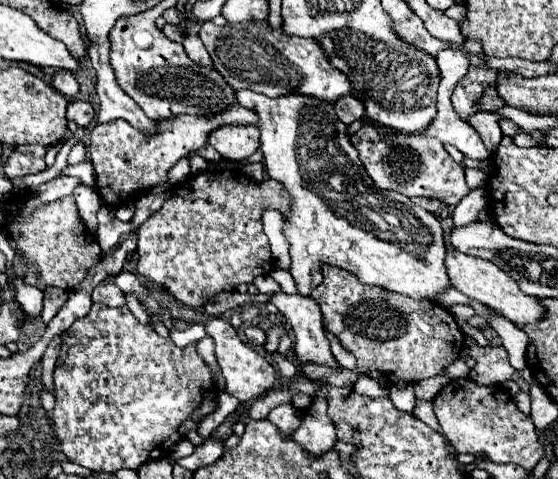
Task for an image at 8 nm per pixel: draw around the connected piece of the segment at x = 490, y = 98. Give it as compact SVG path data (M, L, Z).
M493 85L493 87L485 89L485 93L481 95L479 111L493 111L493 109L499 109L499 107L503 107L503 105L505 105L505 101L497 95L497 89L495 89L495 85Z

